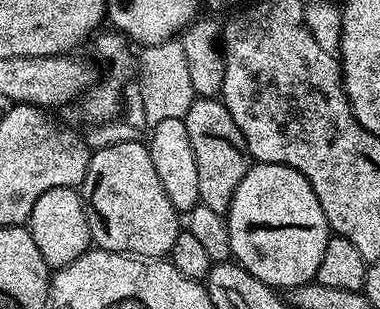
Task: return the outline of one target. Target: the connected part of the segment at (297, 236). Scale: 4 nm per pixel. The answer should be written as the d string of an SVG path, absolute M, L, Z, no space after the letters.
M256 163L248 168L226 214L235 264L277 291L316 279L330 236L328 220L314 187L294 167Z

